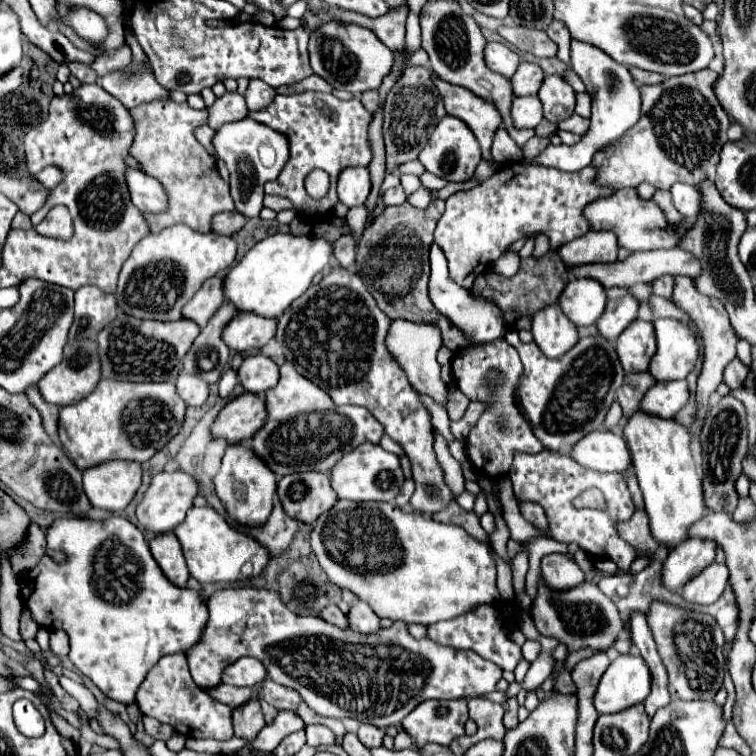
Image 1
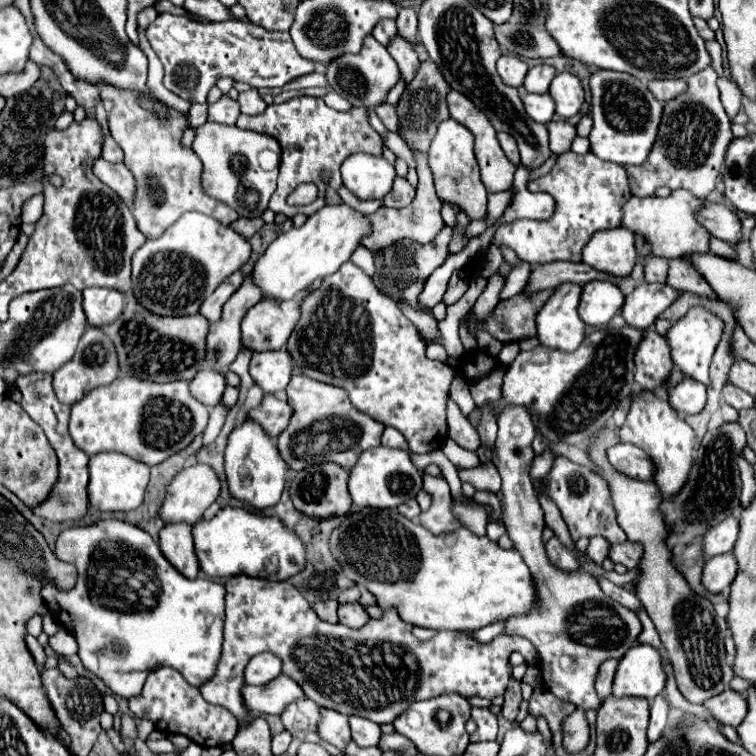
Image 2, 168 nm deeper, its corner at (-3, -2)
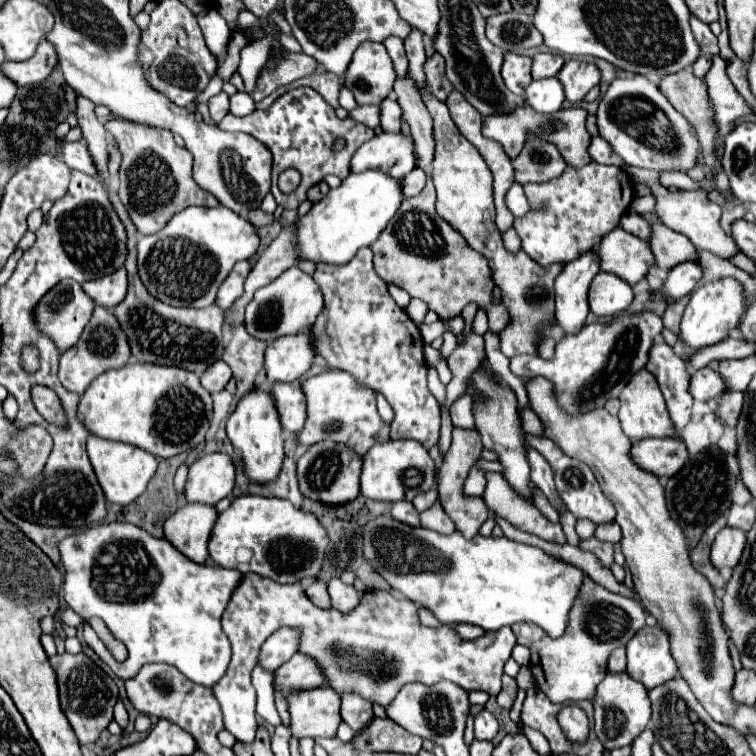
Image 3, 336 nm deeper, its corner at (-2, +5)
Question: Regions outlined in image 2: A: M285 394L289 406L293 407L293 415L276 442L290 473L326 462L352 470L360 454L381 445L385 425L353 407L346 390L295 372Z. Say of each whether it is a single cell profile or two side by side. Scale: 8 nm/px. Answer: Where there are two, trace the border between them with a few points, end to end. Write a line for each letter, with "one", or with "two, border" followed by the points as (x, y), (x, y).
A: one

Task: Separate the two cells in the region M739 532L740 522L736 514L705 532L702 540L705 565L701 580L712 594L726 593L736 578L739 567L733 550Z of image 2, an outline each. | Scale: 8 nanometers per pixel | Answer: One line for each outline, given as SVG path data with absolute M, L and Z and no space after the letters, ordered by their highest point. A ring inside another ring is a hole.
M736 514L730 515L723 522L705 532L705 537L702 540L705 558L733 552L739 532L740 522Z
M733 552L705 558L705 565L701 575L702 584L712 594L726 593L729 585L736 578L738 569L738 563Z

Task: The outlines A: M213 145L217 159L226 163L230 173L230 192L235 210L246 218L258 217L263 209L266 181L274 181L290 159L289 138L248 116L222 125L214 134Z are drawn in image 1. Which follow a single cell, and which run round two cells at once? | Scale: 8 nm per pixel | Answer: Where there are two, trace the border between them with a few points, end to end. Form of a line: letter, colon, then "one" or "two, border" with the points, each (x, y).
A: one

